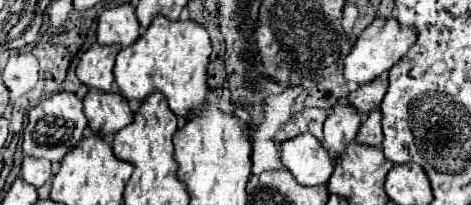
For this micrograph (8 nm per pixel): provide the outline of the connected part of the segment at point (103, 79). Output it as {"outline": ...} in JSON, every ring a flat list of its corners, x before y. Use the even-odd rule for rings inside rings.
{"outline":[[98,42,90,46,88,52,82,54,76,76,80,82,84,82,88,88,100,88,100,90,112,90,114,84,114,60,120,50,120,44,100,46]]}

